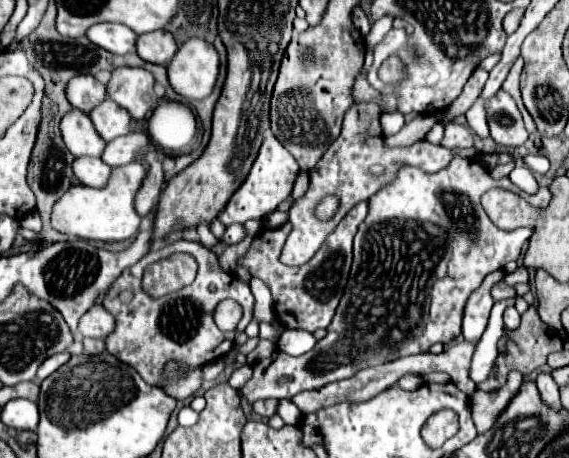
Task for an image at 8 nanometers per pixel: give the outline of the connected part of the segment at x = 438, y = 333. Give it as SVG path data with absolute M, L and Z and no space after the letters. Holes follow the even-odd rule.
M454 157L448 169L440 173L424 173L416 167L400 169L394 183L380 189L370 201L370 213L360 225L354 237L354 263L350 271L348 285L336 309L332 329L324 339L316 343L312 351L300 357L292 357L284 351L274 351L272 357L254 363L254 375L240 389L242 397L250 405L260 399L292 399L302 391L320 389L332 381L352 377L360 365L380 365L394 361L398 357L416 355L428 351L434 343L450 343L460 335L460 323L464 307L474 289L480 287L484 277L492 271L504 269L506 263L518 261L524 243L530 239L532 229L520 227L514 231L498 229L480 205L480 197L492 189L502 187L518 193L534 207L546 207L552 199L548 187L540 187L538 193L528 195L518 189L510 179L492 179L490 171L474 159ZM282 375L294 377L292 383L278 385L276 379Z

